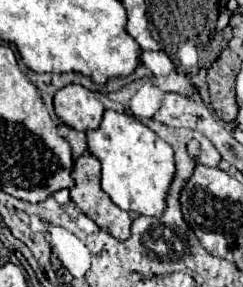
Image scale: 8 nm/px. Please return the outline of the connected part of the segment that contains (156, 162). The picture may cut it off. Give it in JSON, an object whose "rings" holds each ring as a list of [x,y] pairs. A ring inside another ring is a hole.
{"rings":[[[106,110],[100,128],[86,132],[86,140],[88,152],[94,154],[102,164],[102,190],[116,206],[144,216],[160,216],[164,212],[166,192],[172,184],[176,166],[172,148],[160,140],[156,132],[134,116]]]}

